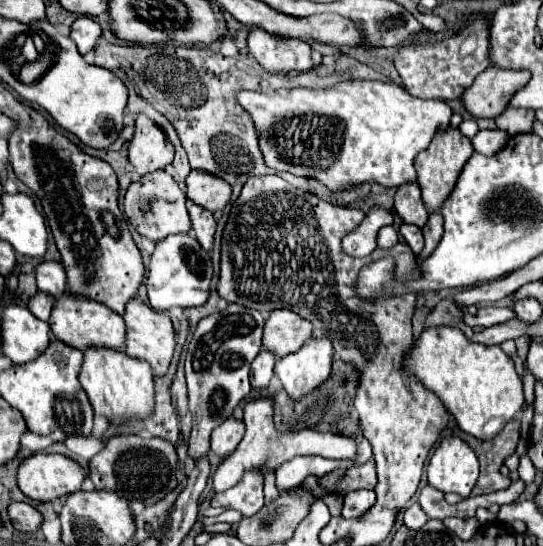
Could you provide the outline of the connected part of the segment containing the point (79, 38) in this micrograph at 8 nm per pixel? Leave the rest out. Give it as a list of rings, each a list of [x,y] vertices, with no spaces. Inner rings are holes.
[[[89,16],[77,18],[71,26],[71,38],[77,44],[79,54],[83,56],[95,48],[95,42],[99,36],[101,36],[101,26]]]

